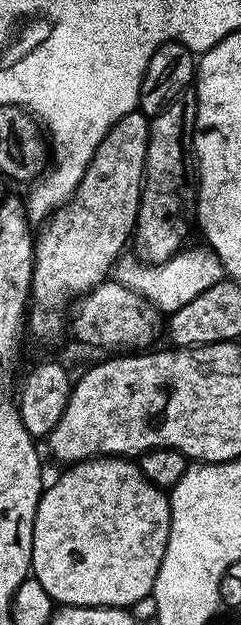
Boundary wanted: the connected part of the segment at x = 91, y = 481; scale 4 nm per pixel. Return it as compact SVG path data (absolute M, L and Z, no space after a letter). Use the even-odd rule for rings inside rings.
M98 455L89 461L78 461L76 465L68 466L65 474L46 488L41 494L41 501L37 504L35 527L33 528L33 567L32 576L43 583L43 591L51 595L58 606L63 605L96 605L98 607L133 607L136 601L141 601L155 586L161 577L161 564L167 551L169 542L169 528L171 527L171 507L169 506L169 493L161 489L147 475L143 475L140 464L127 457L107 457Z

